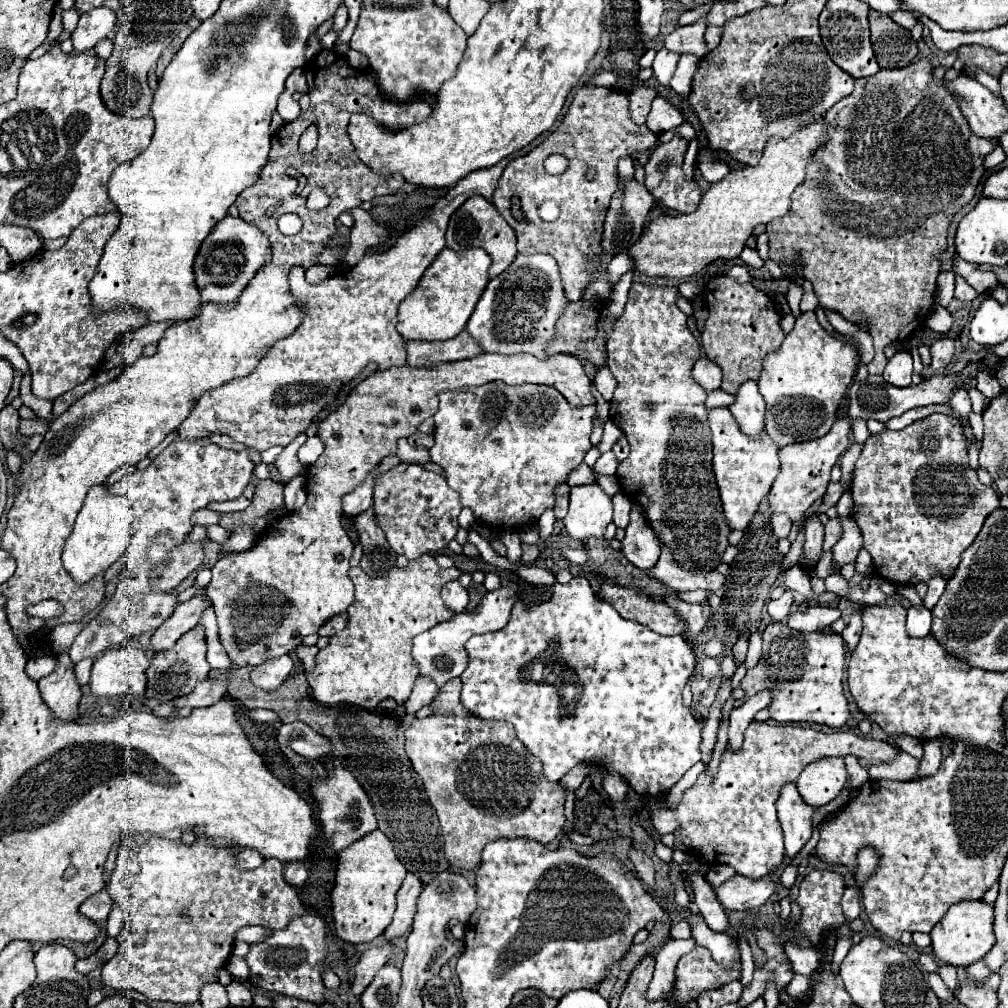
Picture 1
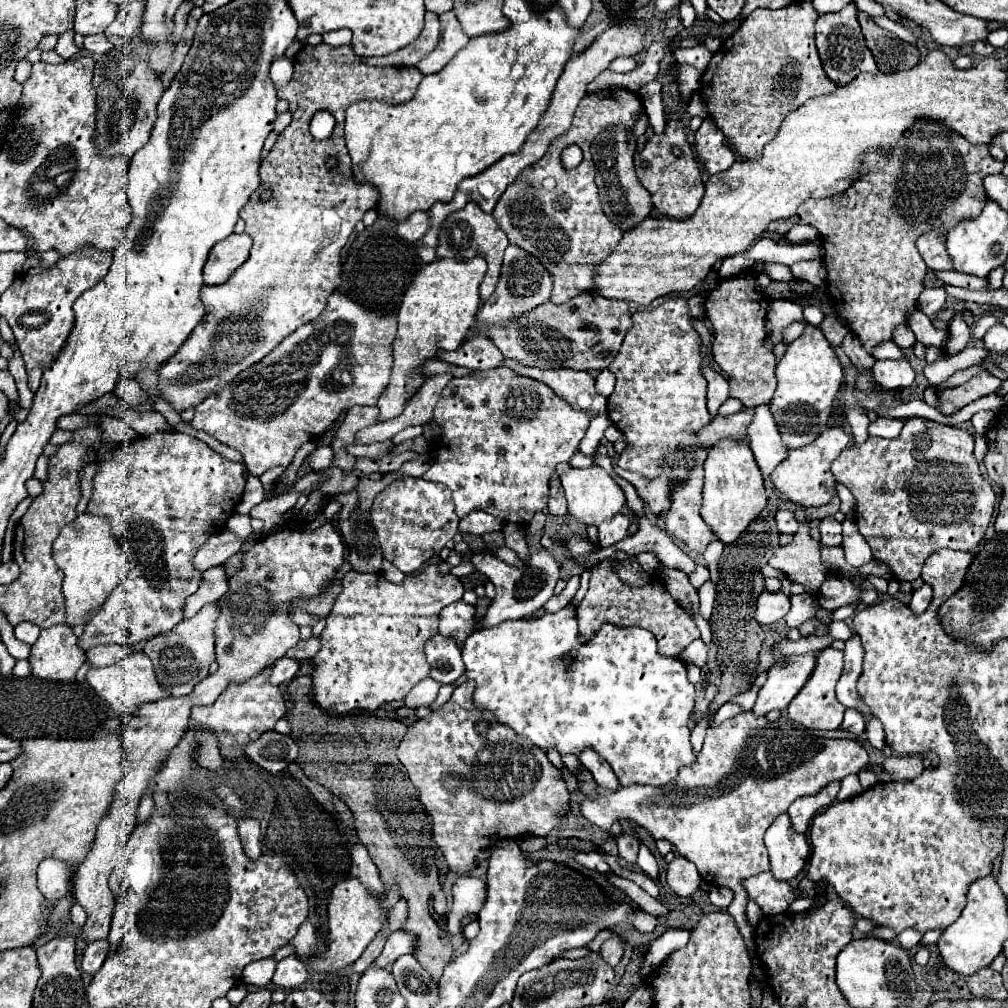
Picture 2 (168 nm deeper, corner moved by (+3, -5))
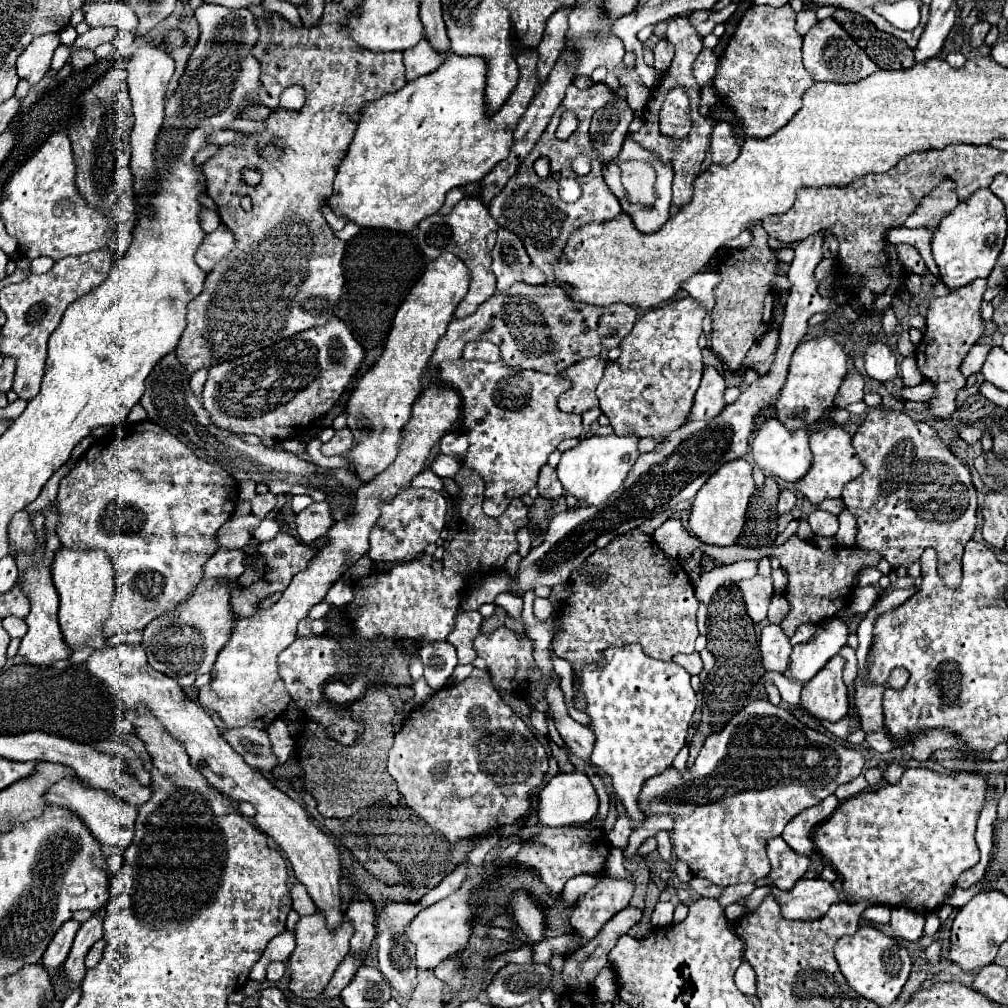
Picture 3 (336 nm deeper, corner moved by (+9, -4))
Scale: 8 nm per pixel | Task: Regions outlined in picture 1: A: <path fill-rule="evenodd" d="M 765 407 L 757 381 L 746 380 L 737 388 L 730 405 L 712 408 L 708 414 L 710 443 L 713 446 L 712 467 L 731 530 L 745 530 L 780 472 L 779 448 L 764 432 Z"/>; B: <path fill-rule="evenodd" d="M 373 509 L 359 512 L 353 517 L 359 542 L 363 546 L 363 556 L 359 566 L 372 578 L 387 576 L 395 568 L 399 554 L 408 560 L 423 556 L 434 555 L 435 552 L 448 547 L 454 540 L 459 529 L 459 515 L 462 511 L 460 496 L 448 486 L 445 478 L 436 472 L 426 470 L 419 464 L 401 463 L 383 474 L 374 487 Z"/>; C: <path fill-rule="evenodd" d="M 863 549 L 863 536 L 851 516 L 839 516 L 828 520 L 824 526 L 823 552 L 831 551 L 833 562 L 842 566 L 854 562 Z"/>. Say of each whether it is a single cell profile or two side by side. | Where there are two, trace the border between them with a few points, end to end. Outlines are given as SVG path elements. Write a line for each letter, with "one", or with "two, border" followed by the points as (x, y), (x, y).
A: two, border (727, 406), (736, 423), (746, 433), (759, 434), (763, 432)
B: two, border (373, 508), (375, 519), (385, 536), (385, 540), (398, 555)
C: two, border (838, 518), (841, 534), (831, 547), (831, 551)

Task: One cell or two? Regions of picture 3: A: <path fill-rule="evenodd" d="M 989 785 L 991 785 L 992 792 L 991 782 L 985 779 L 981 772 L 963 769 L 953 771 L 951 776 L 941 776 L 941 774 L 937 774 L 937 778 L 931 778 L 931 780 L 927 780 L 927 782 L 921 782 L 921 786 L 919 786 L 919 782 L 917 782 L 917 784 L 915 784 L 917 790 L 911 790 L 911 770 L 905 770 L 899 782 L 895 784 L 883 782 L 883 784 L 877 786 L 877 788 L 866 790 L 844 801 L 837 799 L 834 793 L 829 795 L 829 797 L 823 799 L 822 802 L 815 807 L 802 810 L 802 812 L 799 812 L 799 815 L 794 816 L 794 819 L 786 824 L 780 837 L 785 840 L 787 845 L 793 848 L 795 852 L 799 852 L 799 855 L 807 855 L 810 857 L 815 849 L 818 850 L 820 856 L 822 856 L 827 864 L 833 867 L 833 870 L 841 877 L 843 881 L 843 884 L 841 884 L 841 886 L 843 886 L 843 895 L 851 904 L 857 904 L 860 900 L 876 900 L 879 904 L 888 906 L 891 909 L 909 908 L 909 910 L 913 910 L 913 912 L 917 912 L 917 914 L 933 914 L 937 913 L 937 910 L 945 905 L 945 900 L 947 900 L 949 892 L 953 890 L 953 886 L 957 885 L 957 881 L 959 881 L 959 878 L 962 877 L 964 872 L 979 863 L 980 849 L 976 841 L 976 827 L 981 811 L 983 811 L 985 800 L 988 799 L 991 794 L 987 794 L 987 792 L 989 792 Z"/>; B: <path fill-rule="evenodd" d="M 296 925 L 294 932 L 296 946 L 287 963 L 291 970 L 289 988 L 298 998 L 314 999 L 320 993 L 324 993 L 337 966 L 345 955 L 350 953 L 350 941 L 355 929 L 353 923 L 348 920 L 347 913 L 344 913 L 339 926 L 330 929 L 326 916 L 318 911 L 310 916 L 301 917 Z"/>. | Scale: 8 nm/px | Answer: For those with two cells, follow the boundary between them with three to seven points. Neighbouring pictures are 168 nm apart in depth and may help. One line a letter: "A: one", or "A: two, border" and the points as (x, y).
A: two, border (840, 801), (832, 813), (813, 829), (811, 840), (815, 848)
B: one

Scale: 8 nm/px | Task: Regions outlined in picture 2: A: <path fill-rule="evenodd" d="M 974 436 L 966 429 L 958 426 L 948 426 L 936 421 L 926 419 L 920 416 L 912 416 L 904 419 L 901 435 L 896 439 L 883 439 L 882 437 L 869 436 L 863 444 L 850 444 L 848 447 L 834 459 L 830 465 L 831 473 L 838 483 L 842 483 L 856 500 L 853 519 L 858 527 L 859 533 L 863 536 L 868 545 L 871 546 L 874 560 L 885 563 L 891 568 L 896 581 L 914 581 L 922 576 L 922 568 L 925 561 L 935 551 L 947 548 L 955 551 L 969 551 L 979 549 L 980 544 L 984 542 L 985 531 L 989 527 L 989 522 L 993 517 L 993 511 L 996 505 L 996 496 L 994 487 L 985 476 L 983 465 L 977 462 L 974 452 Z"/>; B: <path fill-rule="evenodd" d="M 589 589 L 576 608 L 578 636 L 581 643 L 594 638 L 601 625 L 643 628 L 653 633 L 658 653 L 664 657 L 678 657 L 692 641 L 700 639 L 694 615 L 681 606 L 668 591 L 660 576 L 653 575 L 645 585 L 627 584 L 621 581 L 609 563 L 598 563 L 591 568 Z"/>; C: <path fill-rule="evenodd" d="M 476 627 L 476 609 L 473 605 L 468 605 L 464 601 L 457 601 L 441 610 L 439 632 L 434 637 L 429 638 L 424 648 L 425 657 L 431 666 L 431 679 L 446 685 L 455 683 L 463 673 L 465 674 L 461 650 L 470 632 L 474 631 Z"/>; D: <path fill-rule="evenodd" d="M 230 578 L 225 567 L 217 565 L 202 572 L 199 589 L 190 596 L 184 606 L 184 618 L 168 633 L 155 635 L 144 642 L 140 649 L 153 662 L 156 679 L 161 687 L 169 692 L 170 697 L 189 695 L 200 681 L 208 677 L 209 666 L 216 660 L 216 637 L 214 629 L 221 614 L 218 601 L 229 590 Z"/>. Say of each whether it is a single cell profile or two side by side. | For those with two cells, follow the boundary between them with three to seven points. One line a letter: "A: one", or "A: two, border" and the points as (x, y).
A: one
B: one
C: two, border (438, 633), (448, 636), (460, 651)
D: two, border (217, 602), (207, 603), (192, 616), (184, 618)

